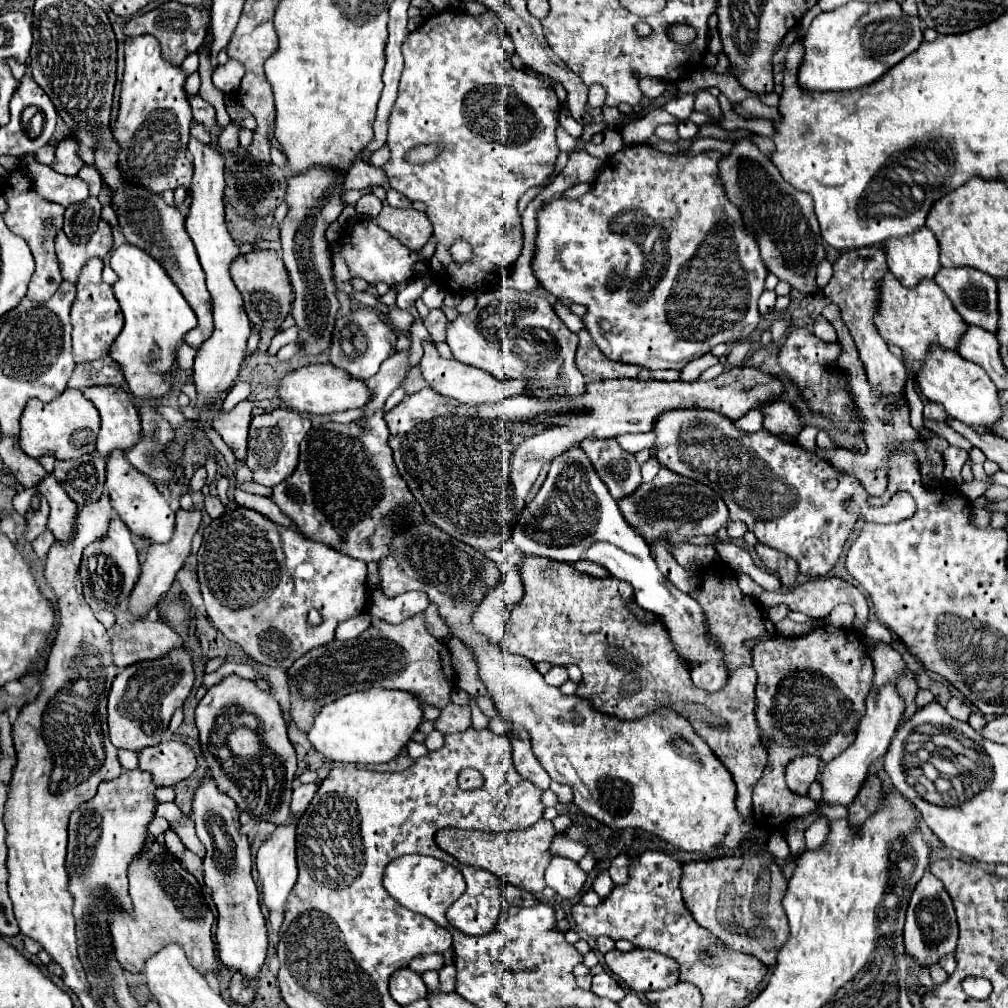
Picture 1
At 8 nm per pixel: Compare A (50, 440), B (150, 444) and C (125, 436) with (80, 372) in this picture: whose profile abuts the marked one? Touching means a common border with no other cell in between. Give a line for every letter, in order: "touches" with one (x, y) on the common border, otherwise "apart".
A: touches (75, 388)
B: touches (119, 366)
C: touches (103, 385)

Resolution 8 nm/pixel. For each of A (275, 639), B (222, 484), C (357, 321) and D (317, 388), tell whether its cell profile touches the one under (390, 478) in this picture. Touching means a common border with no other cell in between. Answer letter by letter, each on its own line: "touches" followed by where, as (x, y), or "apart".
A: touches (328, 546)
B: apart
C: touches (379, 366)
D: touches (369, 392)

